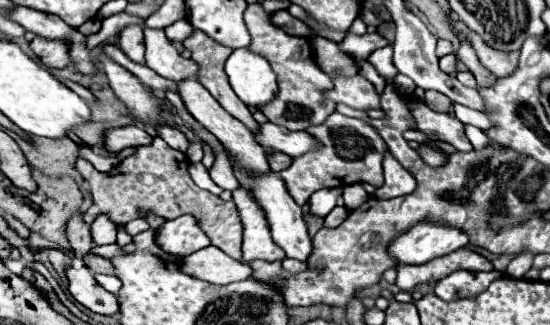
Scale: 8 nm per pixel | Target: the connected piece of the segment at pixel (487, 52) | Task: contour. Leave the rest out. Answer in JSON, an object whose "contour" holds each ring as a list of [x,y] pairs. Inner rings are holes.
{"contour":[[[454,21],[454,31],[462,31],[470,37],[476,53],[478,53],[478,59],[480,63],[496,77],[508,77],[516,71],[516,65],[518,65],[518,53],[502,53],[502,51],[496,51],[492,47],[488,47],[480,35],[472,33],[462,21]]]}

